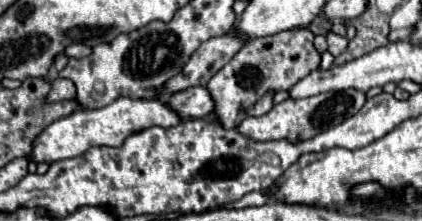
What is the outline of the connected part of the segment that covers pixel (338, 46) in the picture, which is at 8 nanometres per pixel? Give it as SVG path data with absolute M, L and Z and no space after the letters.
M329 32L327 34L327 44L329 44L329 52L333 54L333 56L339 56L345 48L347 48L347 38L343 38L343 36L337 36L337 34L333 34L333 32Z

